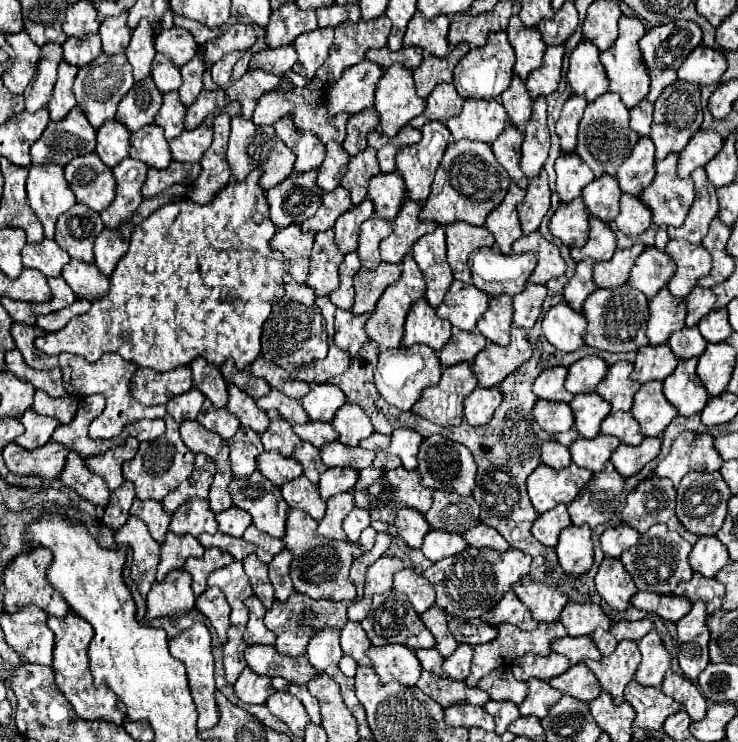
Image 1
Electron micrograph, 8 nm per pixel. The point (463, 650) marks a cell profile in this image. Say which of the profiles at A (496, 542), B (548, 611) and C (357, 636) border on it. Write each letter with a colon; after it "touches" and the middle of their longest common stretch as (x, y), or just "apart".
A: apart
B: apart
C: apart

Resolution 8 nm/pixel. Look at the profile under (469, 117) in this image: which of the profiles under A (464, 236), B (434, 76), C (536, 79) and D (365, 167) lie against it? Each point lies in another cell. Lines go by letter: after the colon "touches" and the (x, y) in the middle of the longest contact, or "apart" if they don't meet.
A: apart
B: apart
C: apart
D: apart

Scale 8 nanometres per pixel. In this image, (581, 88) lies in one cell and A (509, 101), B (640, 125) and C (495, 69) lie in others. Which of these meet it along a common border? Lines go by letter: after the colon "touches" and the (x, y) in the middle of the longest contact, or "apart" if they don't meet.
A: apart
B: apart
C: apart

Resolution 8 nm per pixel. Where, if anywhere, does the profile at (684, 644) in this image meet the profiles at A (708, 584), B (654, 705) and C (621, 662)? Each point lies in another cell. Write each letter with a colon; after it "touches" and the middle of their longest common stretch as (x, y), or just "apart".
A: touches (704, 605)
B: apart
C: apart

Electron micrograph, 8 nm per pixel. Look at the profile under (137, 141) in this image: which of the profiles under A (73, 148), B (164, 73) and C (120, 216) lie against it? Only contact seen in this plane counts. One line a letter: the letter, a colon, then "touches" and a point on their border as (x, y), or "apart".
A: apart
B: apart
C: touches (140, 160)

